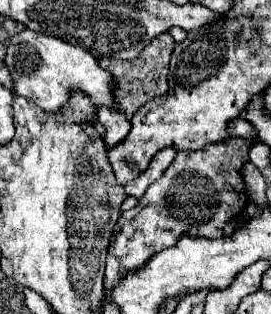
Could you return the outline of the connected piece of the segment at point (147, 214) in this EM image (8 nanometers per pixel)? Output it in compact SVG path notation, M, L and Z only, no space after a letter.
M230 138L226 142L206 146L198 152L178 152L162 178L148 186L138 204L132 210L122 212L116 234L110 242L114 258L120 260L120 276L112 276L108 264L104 288L110 290L128 270L136 270L148 258L152 258L152 254L174 246L184 232L192 232L204 238L220 238L224 234L224 224L234 218L248 202L244 192L246 186L240 176L240 170L248 160L248 146L250 140Z

